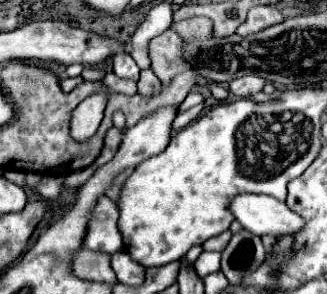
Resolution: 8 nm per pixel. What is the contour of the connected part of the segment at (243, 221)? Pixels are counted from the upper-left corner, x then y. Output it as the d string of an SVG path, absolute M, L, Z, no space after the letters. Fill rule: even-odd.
M236 195L230 199L228 209L244 229L260 237L296 233L304 225L304 221L292 213L286 203L270 195Z

